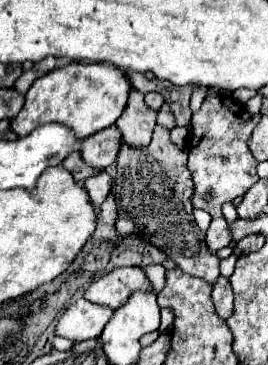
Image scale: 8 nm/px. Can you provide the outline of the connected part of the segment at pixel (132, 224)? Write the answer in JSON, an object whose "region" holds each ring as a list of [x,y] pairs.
{"region":[[[156,125],[150,145],[136,149],[122,141],[118,161],[116,161],[116,205],[118,205],[118,233],[138,233],[144,235],[146,241],[154,243],[158,249],[166,251],[168,257],[188,275],[200,277],[210,285],[216,283],[220,277],[218,265],[220,259],[216,253],[208,253],[204,245],[204,231],[192,221],[190,207],[192,207],[192,193],[194,183],[190,171],[186,169],[188,153],[178,149],[170,141],[168,129]]]}

